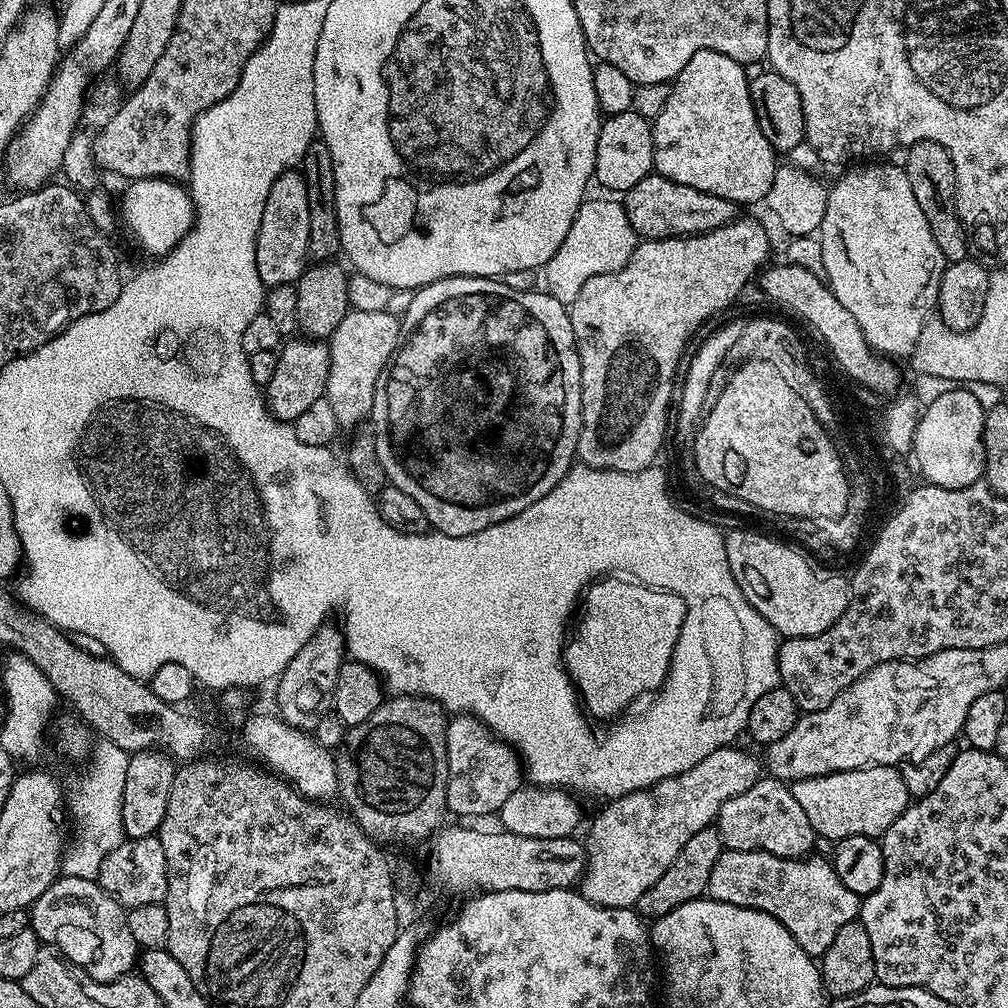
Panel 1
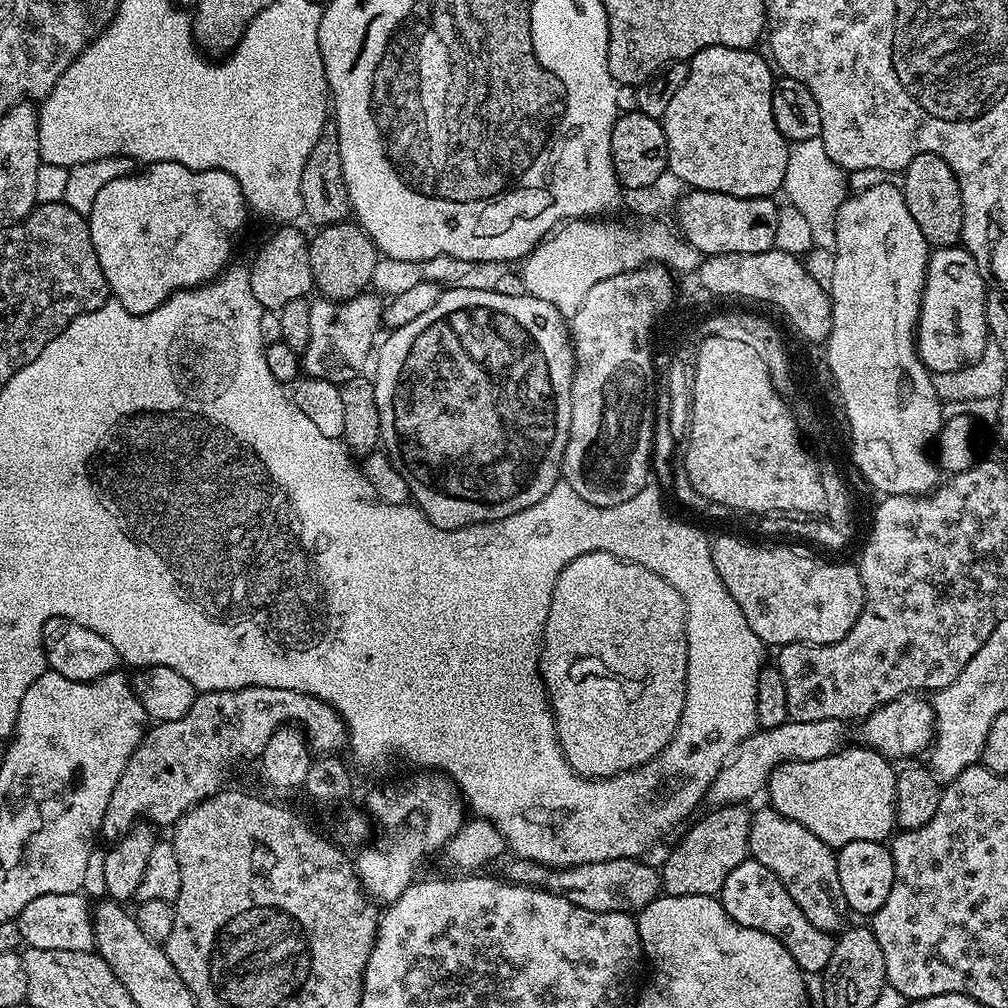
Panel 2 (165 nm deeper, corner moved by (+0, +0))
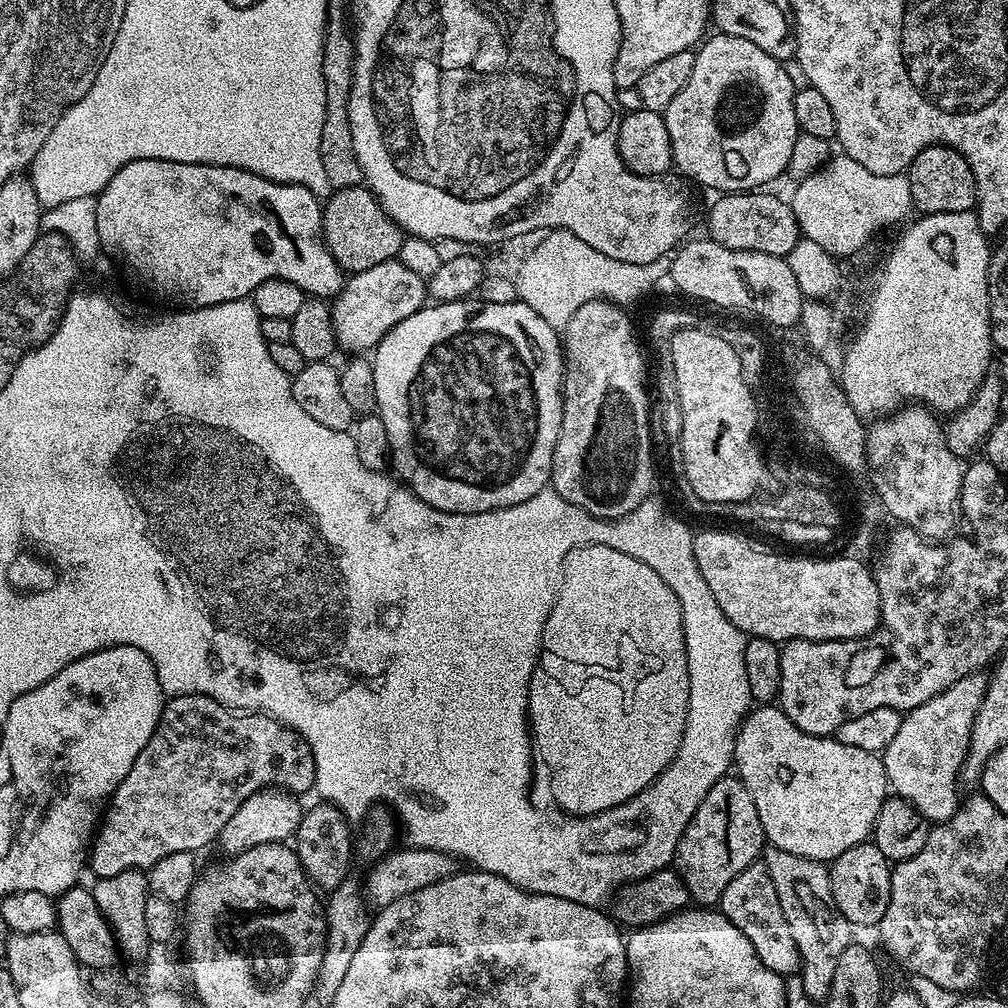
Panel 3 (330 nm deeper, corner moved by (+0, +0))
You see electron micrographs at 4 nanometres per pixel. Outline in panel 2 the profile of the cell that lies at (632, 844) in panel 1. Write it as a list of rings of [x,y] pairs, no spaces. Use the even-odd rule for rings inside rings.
[[[789,719],[782,726],[774,726],[757,730],[747,736],[731,756],[725,760],[718,770],[712,785],[708,787],[707,803],[712,806],[721,804],[744,804],[751,796],[765,791],[770,774],[780,764],[787,760],[814,762],[818,758],[826,758],[830,754],[841,751],[845,747],[844,728],[842,720],[819,720],[818,722],[798,722]]]

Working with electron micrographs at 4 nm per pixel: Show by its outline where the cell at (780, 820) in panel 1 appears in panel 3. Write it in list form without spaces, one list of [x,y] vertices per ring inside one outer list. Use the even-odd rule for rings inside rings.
[[[771,846],[765,847],[762,863],[774,882],[774,890],[778,890],[782,914],[786,914],[790,934],[794,934],[794,942],[798,946],[800,984],[810,999],[827,1001],[838,958],[842,958],[842,950],[846,950],[854,940],[853,925],[836,909],[828,868],[819,860],[802,858],[802,854],[790,854],[790,850],[778,850]]]

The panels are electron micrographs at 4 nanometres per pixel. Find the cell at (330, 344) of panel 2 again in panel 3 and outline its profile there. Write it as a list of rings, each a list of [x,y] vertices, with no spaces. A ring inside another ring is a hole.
[[[387,260],[378,262],[378,266],[370,266],[370,270],[351,273],[345,279],[343,288],[336,293],[330,304],[330,315],[332,318],[332,333],[336,336],[336,343],[341,349],[352,352],[348,354],[360,354],[363,348],[375,349],[380,339],[390,331],[398,322],[410,318],[426,304],[426,280],[425,277],[414,274],[414,270],[406,270],[400,260]]]

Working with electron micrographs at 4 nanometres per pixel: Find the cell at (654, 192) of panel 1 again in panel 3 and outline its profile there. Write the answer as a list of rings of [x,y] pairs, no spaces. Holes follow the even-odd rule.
[[[768,190],[720,194],[715,199],[708,212],[707,235],[723,248],[732,252],[761,252],[786,257],[802,239],[789,201],[771,196]]]

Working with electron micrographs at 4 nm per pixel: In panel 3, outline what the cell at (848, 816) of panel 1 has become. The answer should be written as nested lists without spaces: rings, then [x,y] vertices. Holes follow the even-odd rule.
[[[756,706],[745,716],[740,723],[740,731],[736,734],[736,755],[734,757],[734,768],[738,773],[741,782],[750,790],[750,798],[754,798],[754,806],[758,809],[758,819],[762,822],[765,841],[771,847],[778,850],[790,850],[790,854],[802,854],[802,858],[831,862],[838,859],[846,850],[865,843],[872,835],[872,827],[876,825],[878,810],[882,810],[884,801],[890,795],[888,775],[884,769],[883,759],[877,753],[858,750],[858,746],[843,744],[838,738],[832,736],[807,736],[778,706]]]

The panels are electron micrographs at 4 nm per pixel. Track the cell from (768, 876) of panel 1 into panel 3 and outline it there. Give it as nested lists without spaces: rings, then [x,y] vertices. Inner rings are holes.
[[[757,862],[746,866],[730,886],[722,894],[718,910],[754,946],[758,958],[762,958],[762,966],[770,966],[770,970],[781,974],[799,973],[800,955],[798,946],[794,942],[794,934],[790,934],[790,922],[786,922],[786,914],[782,914],[782,902],[778,902],[778,890],[774,890],[774,882],[762,862]]]

